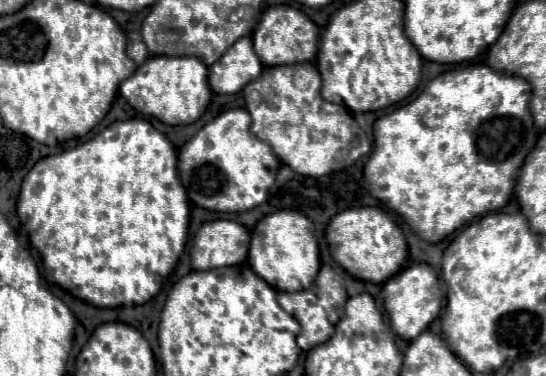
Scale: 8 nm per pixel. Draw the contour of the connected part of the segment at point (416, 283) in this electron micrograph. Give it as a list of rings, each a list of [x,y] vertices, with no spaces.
[[[415,262],[383,284],[383,298],[385,312],[391,320],[391,330],[405,340],[413,340],[439,316],[443,292],[439,288],[435,270],[429,264]]]

